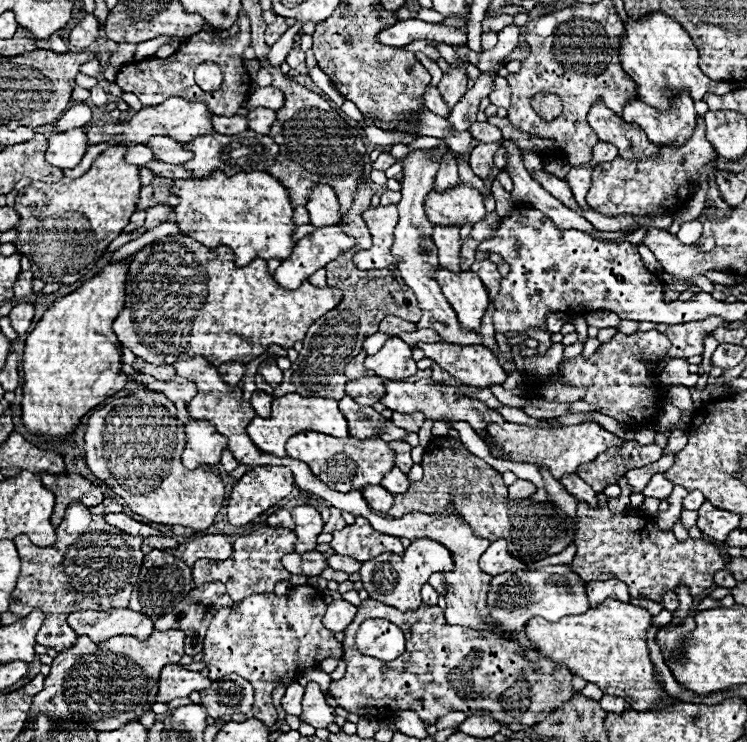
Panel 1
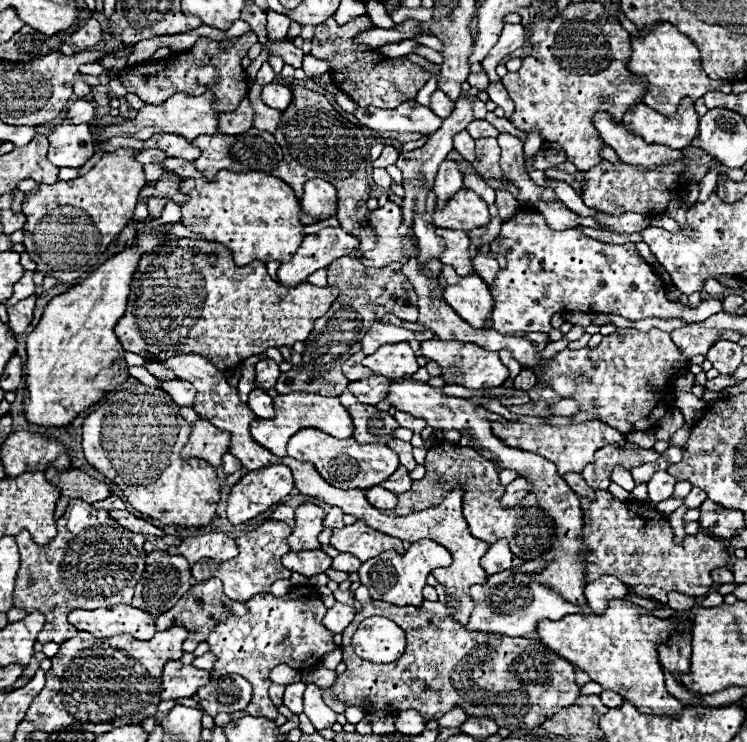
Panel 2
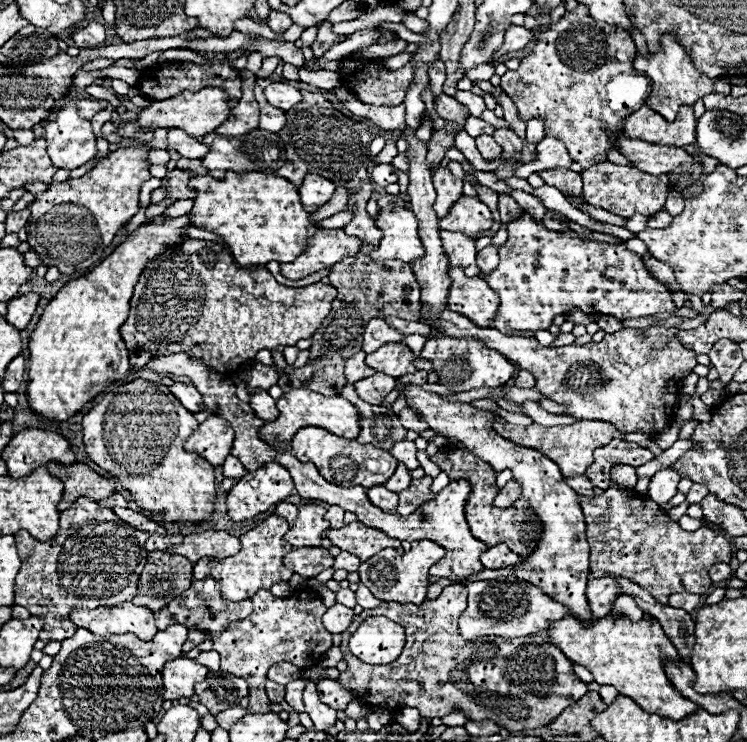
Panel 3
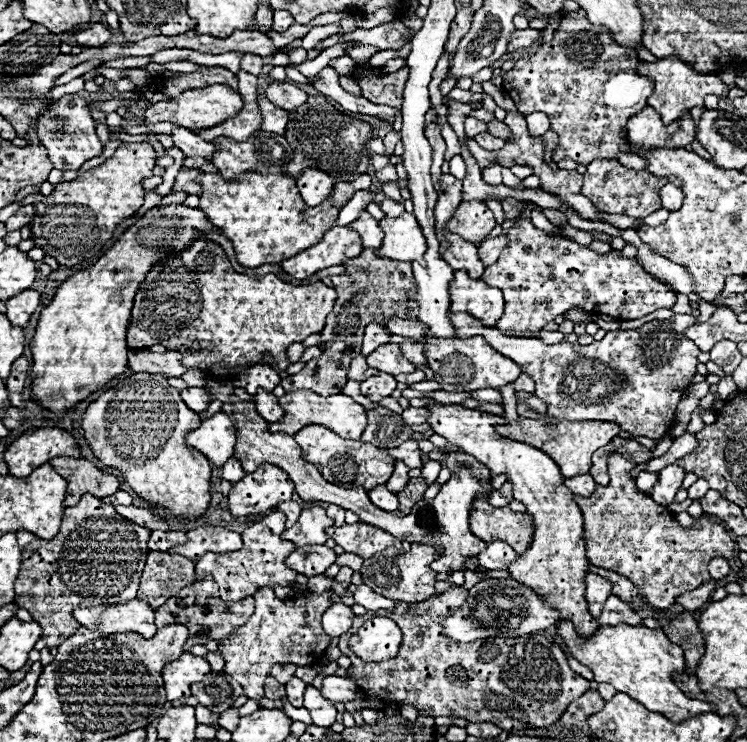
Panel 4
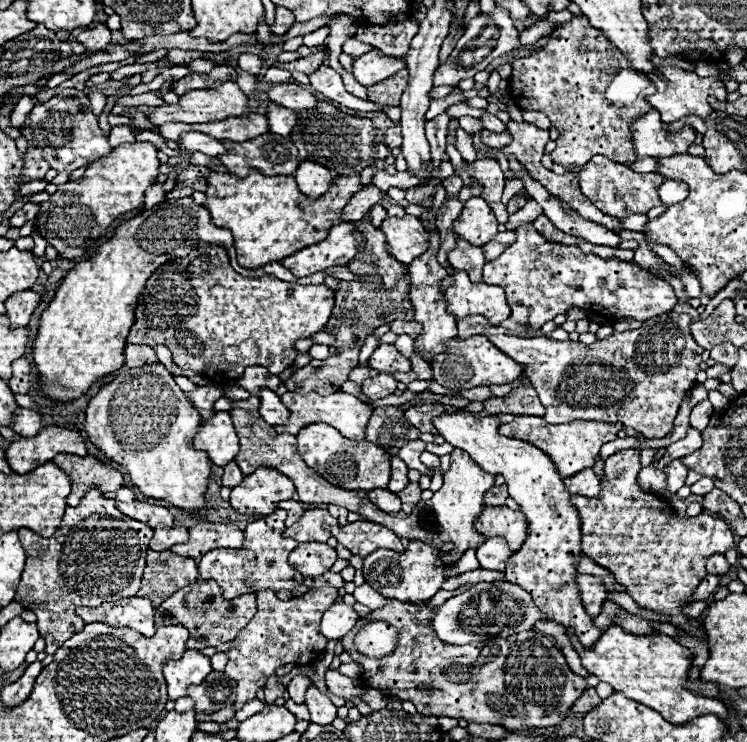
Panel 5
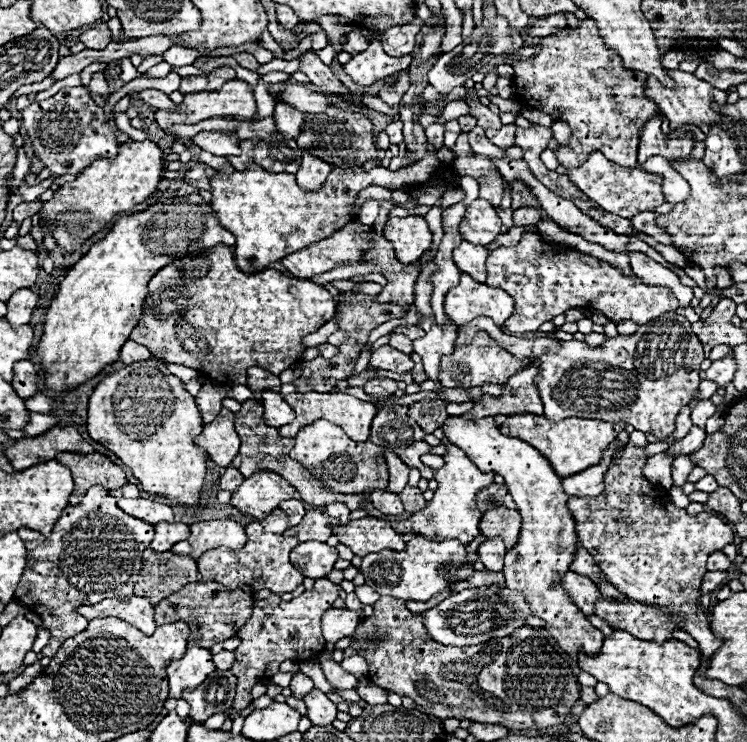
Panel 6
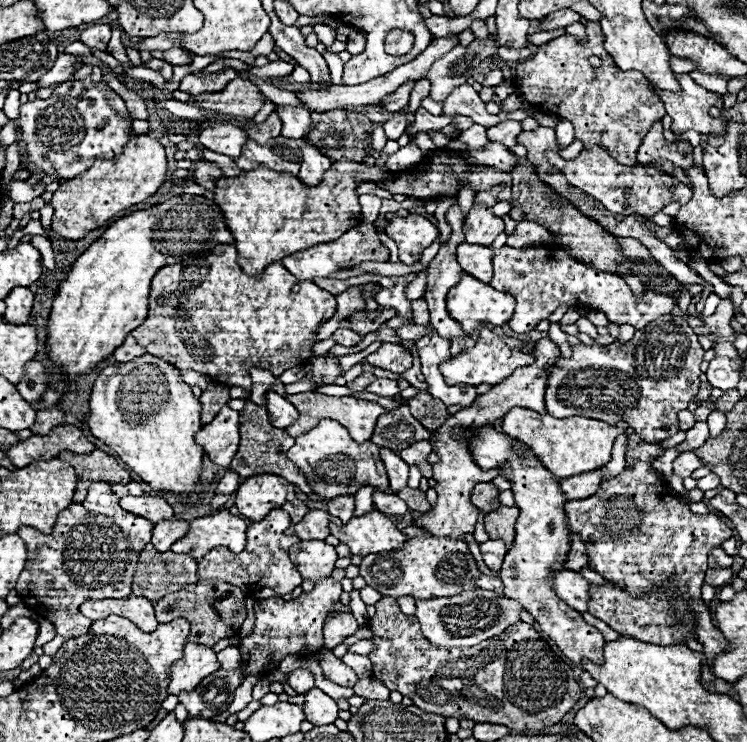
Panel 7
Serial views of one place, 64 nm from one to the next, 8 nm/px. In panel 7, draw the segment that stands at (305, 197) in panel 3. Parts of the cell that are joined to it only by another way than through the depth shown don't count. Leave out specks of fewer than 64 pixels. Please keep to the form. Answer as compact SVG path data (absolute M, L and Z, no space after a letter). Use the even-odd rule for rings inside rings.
M306 140L300 142L300 150L302 150L302 168L300 168L298 178L306 186L314 186L318 184L318 180L322 180L322 172L326 172L326 168L330 168L332 162L314 144Z

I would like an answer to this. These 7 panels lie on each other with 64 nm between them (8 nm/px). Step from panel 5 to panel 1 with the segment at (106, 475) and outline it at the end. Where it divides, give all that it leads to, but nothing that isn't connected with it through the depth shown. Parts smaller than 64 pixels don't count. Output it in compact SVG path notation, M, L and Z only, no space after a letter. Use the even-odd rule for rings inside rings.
M42 474L42 482L46 484L46 488L52 488L52 492L56 494L56 506L54 506L54 514L52 514L52 524L58 526L62 522L64 510L68 508L68 504L72 500L80 500L82 504L96 506L104 500L104 494L100 490L100 486L92 484L90 480L86 480L80 474Z

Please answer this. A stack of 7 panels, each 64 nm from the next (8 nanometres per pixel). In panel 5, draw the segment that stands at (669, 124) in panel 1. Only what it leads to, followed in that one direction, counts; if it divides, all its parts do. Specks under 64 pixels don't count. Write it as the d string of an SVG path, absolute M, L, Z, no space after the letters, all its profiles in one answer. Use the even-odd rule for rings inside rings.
M650 110L646 116L638 118L632 128L638 158L666 158L674 154L686 154L696 138L696 130L692 126L684 126L680 132L668 134L662 128L662 120L656 110Z

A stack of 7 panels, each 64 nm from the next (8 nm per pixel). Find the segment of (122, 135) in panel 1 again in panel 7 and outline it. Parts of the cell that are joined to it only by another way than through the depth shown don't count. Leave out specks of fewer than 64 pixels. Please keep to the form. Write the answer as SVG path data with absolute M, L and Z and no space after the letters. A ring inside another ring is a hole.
M236 78L236 80L228 82L228 86L222 92L198 94L198 96L192 96L188 102L196 104L204 110L212 110L212 112L254 118L254 114L262 108L266 98L258 90L256 84L252 84L250 80Z

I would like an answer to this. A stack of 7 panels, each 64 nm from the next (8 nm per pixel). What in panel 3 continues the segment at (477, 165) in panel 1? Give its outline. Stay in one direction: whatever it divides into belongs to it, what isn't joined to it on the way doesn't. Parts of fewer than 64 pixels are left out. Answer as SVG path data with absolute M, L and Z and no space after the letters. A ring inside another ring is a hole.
M488 134L478 136L478 138L476 138L476 146L478 146L478 150L482 152L482 156L484 156L486 160L498 158L498 154L502 152L502 146L496 144L496 140L494 140L492 136L488 136Z

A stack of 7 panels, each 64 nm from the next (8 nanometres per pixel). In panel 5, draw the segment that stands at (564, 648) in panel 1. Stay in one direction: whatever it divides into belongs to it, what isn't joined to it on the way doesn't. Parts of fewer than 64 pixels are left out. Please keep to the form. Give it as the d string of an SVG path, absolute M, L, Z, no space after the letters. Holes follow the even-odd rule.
M610 626L610 630L606 630L600 636L598 644L586 650L578 644L578 638L574 638L572 632L568 632L568 636L582 660L582 666L590 674L598 676L602 682L608 682L614 688L614 692L622 692L630 700L660 712L670 724L684 724L702 714L716 714L722 722L728 722L728 710L724 702L716 698L696 696L694 692L686 690L688 670L692 668L694 654L688 648L680 646L674 638L666 634L634 636L618 626Z

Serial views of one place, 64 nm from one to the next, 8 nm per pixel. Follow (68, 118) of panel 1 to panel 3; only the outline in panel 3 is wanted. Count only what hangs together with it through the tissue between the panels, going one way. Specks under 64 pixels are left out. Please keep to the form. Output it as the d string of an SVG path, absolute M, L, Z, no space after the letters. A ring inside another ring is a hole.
M80 100L80 102L78 102L78 108L80 108L80 116L90 120L96 112L104 110L105 107L98 102L98 100Z

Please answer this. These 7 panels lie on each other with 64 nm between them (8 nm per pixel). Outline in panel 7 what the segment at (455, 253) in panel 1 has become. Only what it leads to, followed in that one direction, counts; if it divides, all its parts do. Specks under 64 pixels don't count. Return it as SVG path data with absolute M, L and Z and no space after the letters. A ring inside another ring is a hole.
M462 242L456 250L462 270L482 282L492 280L492 248L482 248L476 244Z

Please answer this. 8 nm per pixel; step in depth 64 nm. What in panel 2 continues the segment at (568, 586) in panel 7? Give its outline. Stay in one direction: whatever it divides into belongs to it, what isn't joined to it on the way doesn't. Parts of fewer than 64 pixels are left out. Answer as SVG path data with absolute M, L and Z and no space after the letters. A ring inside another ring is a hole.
M602 576L594 582L588 582L584 588L584 596L594 614L604 614L610 600L624 598L626 594L628 594L628 586L614 576Z

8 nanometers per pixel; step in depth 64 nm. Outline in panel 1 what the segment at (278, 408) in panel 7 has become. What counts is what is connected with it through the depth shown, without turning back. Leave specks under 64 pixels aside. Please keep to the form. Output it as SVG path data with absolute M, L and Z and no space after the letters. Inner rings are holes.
M256 390L256 392L252 394L252 398L250 398L250 404L252 404L252 408L256 410L258 416L270 418L270 400L272 400L270 394L266 394L266 392L262 392L262 390Z

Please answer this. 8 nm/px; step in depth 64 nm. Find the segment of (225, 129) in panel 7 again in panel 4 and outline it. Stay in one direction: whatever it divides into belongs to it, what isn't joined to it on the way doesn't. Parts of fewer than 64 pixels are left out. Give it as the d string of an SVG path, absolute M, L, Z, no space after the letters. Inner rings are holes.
M176 128L172 134L174 146L184 152L184 156L206 156L210 158L216 152L216 146L206 142L202 136L194 134L188 128Z

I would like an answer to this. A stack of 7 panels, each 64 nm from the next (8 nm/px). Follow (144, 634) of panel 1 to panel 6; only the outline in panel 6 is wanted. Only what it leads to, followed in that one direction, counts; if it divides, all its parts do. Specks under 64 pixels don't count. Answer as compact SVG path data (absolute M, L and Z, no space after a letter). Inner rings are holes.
M130 596L130 598L106 598L98 604L90 606L78 606L78 612L86 616L88 620L94 618L106 618L106 616L118 616L120 620L126 620L134 624L144 634L154 634L156 622L154 622L154 608L150 600L142 596Z

